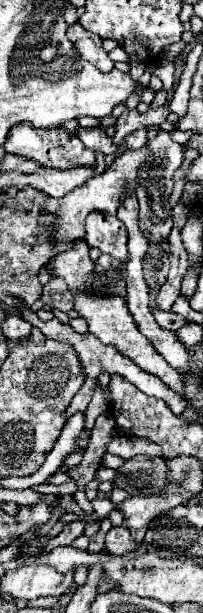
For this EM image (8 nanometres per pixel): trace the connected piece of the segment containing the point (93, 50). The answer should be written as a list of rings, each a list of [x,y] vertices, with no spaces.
[[[73,24],[67,30],[67,36],[71,38],[71,42],[75,44],[75,48],[79,50],[79,54],[91,62],[95,68],[99,68],[101,72],[111,72],[115,68],[115,62],[107,56],[107,52],[101,46],[101,38],[83,30],[81,24]]]

